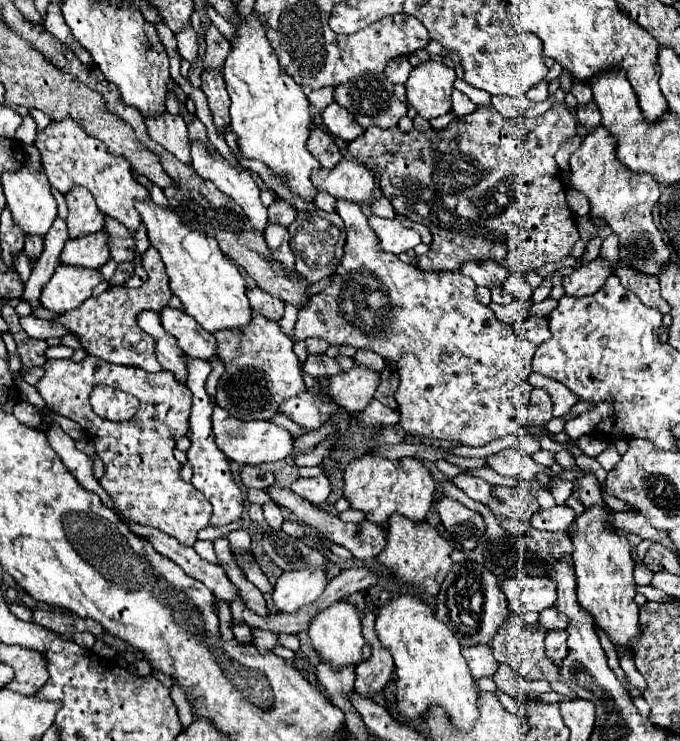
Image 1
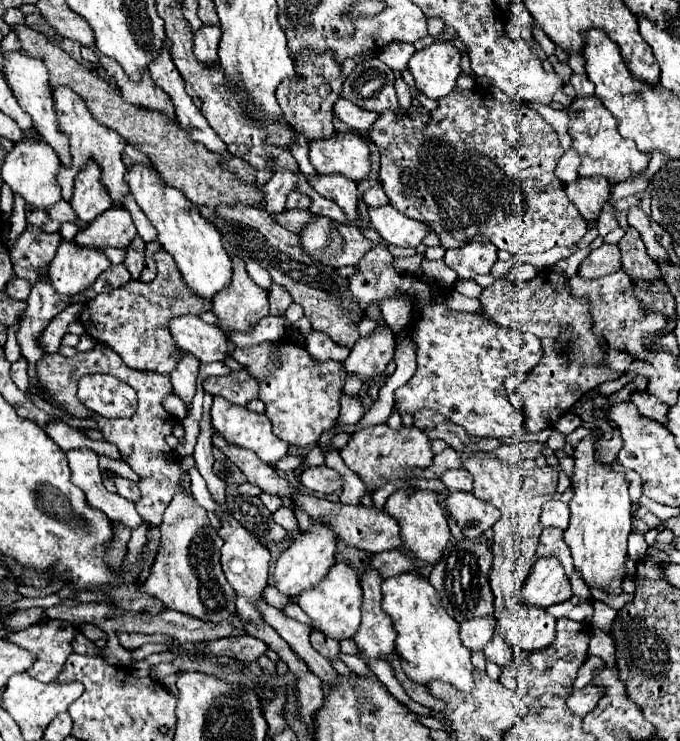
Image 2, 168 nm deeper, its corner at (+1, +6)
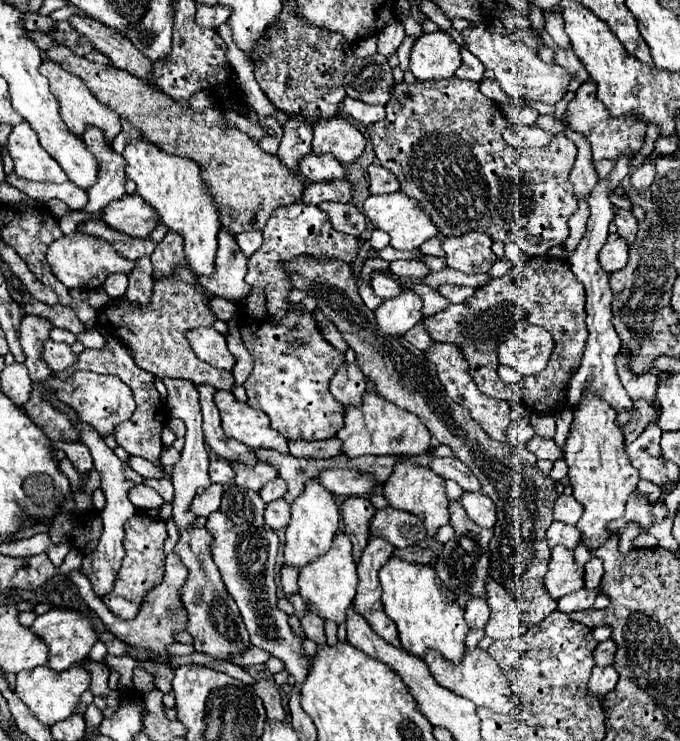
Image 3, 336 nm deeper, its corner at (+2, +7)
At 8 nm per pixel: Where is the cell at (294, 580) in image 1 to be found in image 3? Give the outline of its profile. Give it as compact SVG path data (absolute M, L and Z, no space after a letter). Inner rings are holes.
M317 478L309 480L305 484L305 492L291 504L291 522L287 526L287 534L285 534L287 542L283 550L285 566L301 570L309 566L313 560L321 558L321 554L329 552L337 530L339 530L339 508L335 496L325 488L321 488Z

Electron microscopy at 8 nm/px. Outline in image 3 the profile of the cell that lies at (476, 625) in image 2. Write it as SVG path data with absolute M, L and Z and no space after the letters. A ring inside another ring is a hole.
M471 598L465 608L465 624L469 628L483 628L489 620L489 606L481 598Z

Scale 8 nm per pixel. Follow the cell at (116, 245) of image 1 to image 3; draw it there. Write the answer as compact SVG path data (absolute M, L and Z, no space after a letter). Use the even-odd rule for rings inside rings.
M141 256L135 260L135 268L133 272L129 272L129 290L127 290L127 298L129 300L139 300L141 304L145 304L153 292L153 264L149 260L149 256Z

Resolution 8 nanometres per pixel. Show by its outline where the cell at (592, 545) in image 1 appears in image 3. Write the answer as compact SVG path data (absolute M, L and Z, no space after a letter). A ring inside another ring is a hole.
M585 394L573 410L573 424L563 454L569 466L567 476L571 480L573 498L579 500L579 504L583 506L583 516L577 522L581 542L593 552L613 536L607 522L617 520L625 514L627 498L639 482L639 472L625 456L623 432L617 426L615 410L609 408L609 404L605 404L595 394Z

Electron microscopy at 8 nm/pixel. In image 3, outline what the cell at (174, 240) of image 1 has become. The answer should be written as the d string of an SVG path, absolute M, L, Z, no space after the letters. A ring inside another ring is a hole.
M137 140L131 142L123 158L127 162L125 174L137 184L137 194L157 212L159 222L165 224L171 232L181 234L185 260L197 276L209 276L215 272L215 254L217 254L217 234L221 222L217 210L211 204L211 196L205 190L201 172L193 160L169 156L159 150L155 144Z

